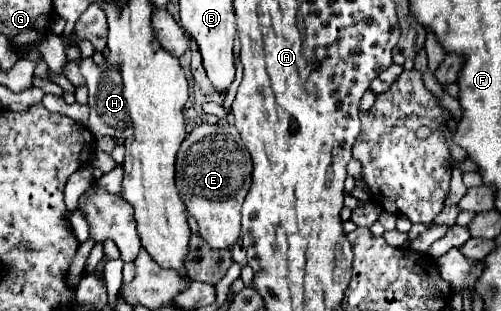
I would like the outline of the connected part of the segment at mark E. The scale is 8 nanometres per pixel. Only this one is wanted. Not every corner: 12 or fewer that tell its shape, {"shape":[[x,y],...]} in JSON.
{"shape":[[234,123],[180,145],[176,187],[202,239],[230,249],[252,159]]}

